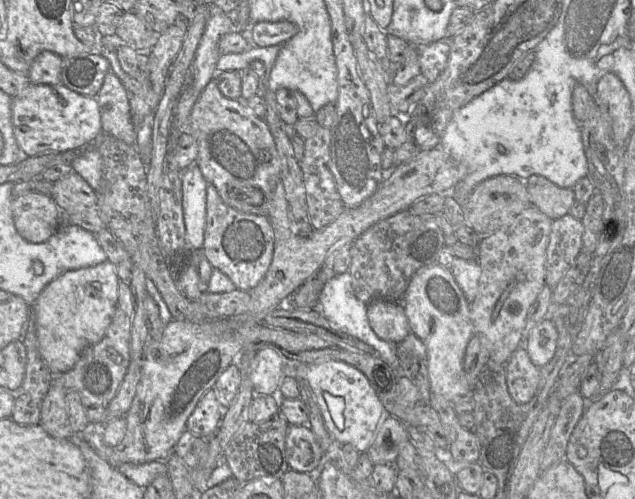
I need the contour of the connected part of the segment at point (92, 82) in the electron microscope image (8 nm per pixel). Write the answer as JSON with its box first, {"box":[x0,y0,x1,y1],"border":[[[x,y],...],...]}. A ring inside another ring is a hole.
{"box":[61,54,111,97],"border":[[[80,54],[63,58],[61,81],[62,84],[81,95],[96,97],[104,82],[105,75],[111,70],[107,58],[101,54]]]}

